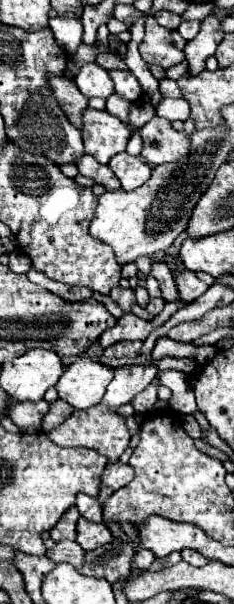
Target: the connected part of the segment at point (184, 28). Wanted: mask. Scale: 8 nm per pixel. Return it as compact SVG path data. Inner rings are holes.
M183 20L181 26L177 28L177 32L185 38L185 40L193 40L201 30L201 20Z

